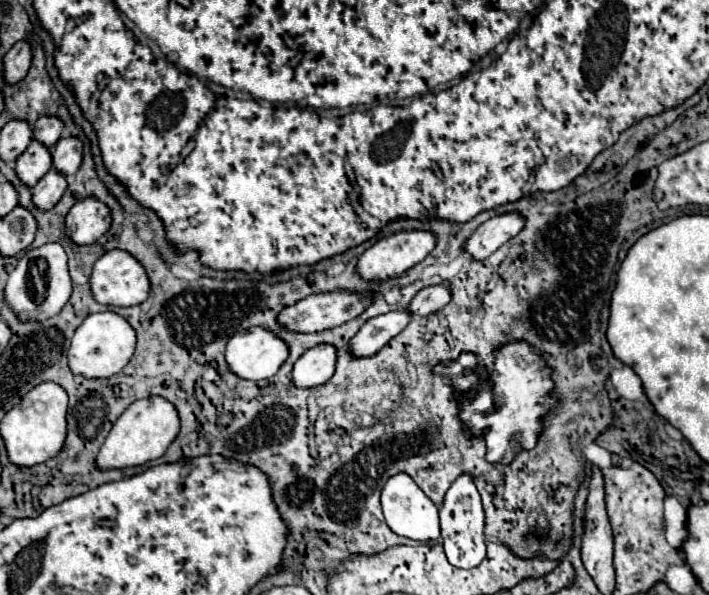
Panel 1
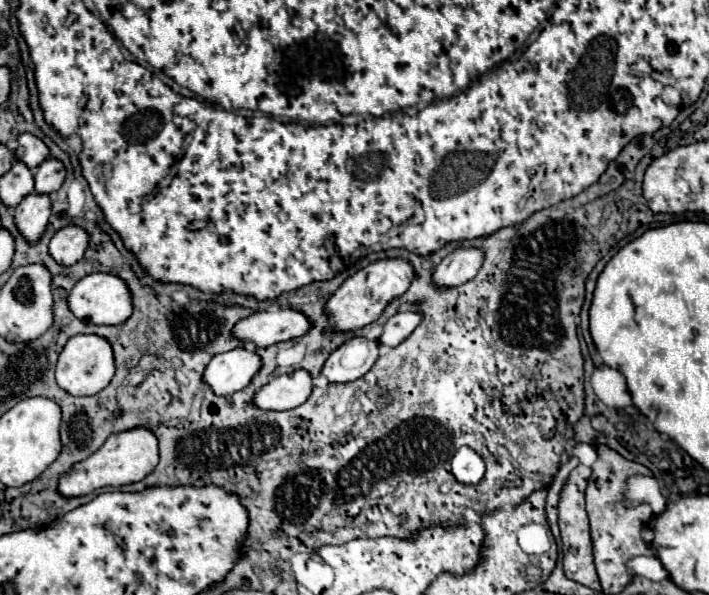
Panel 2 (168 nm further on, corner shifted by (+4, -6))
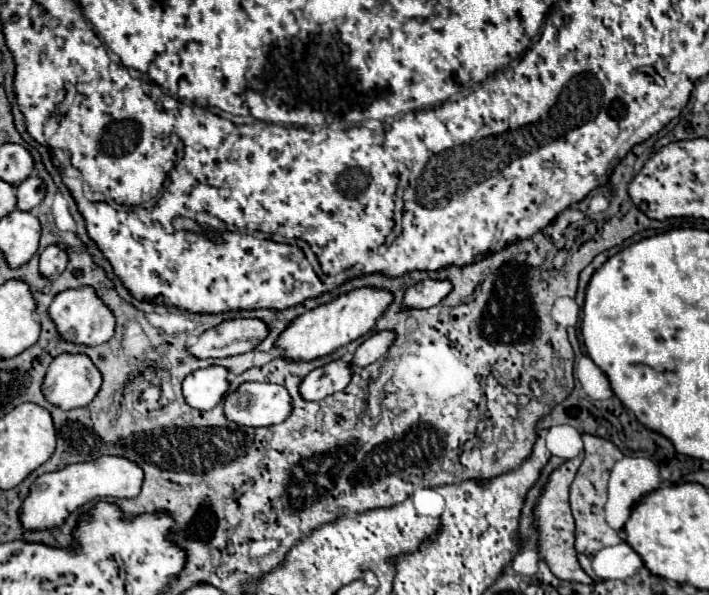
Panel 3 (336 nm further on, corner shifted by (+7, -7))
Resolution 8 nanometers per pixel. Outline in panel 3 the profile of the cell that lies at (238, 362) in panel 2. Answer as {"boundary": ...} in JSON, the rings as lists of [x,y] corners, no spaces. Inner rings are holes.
{"boundary":[[[210,365],[206,369],[192,371],[182,383],[182,393],[186,403],[200,411],[212,409],[222,401],[222,397],[228,391],[230,385],[228,375],[230,369],[222,365]]]}

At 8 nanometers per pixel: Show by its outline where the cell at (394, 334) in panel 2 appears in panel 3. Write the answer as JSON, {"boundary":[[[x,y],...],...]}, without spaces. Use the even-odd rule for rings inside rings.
{"boundary":[[[376,331],[372,333],[354,353],[354,359],[352,359],[352,365],[370,365],[374,363],[376,359],[380,359],[394,343],[396,339],[396,333],[394,331]]]}

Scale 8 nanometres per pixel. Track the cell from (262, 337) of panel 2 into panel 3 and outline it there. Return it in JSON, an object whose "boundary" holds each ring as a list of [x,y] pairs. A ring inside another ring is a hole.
{"boundary":[[[228,319],[202,333],[190,353],[196,357],[230,357],[254,351],[268,337],[268,325],[262,319]]]}

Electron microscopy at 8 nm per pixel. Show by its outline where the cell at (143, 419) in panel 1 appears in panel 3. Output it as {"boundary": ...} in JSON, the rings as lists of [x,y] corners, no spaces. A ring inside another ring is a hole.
{"boundary":[[[104,455],[88,463],[74,463],[54,473],[40,475],[30,487],[28,499],[24,499],[24,511],[20,515],[24,527],[28,529],[52,529],[58,527],[72,511],[86,505],[92,499],[102,497],[136,497],[144,481],[144,471],[138,463],[118,457]]]}

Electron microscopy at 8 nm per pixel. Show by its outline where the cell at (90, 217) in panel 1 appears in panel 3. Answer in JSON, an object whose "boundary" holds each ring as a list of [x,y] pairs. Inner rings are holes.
{"boundary":[[[48,245],[40,253],[40,273],[42,275],[52,275],[52,273],[62,273],[68,265],[68,251],[60,245]]]}

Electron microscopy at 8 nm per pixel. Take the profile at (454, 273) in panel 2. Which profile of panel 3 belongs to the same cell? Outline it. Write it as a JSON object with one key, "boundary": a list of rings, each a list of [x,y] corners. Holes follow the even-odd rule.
{"boundary":[[[424,279],[404,293],[404,305],[408,309],[426,309],[440,303],[452,291],[452,283],[448,279]]]}

